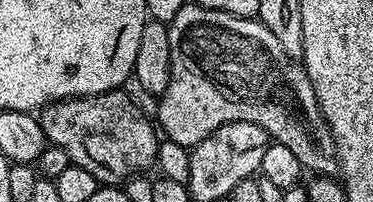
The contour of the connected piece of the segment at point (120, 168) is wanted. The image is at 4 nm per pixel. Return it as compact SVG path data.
M121 91L54 101L38 110L37 116L48 142L54 148L64 149L72 165L85 167L85 171L89 171L100 186L122 186L131 178L146 174L146 169L156 164L160 134L152 118L141 115L141 111L133 107L129 95Z

